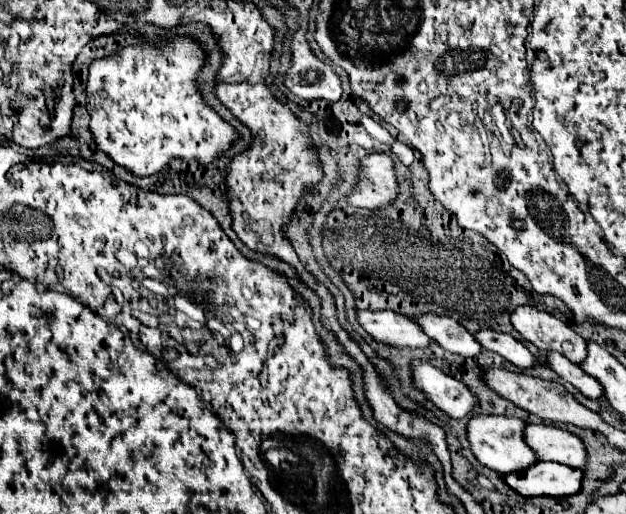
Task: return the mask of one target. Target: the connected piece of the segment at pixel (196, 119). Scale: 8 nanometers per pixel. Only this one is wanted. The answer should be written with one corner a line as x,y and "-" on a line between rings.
175,35
155,43
145,41
139,45
127,45
115,55
95,59
89,67
87,79
87,111
91,115
91,133
101,151
105,151
117,165
129,169
137,177
147,177
169,167
173,159
197,161
201,167
209,167
219,161
229,147
241,139
241,133
227,123
205,101
197,85
197,77
205,67
207,51
203,43
189,35

